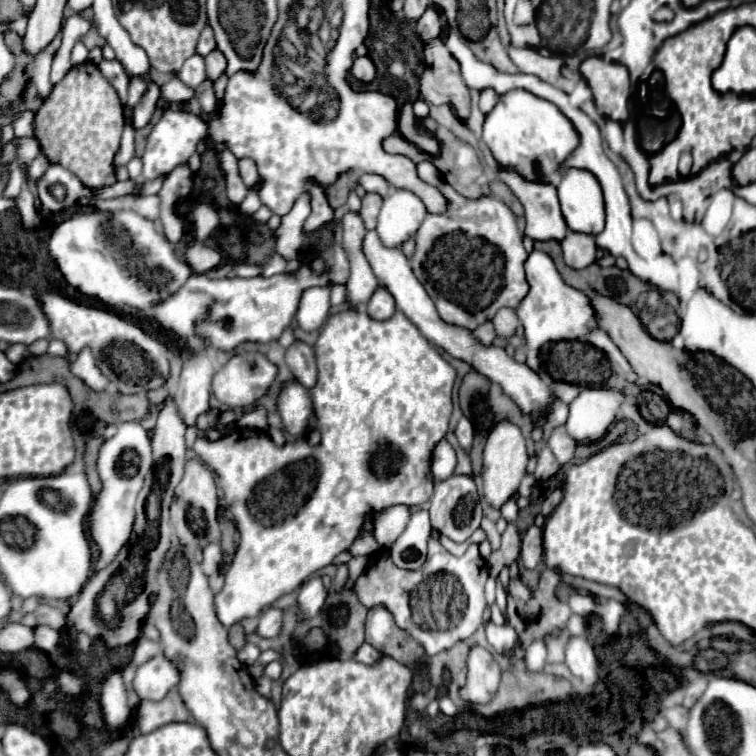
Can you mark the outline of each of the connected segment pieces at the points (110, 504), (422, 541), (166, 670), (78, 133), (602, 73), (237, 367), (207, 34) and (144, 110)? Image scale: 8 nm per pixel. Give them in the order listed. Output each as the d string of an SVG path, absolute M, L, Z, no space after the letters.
M136 421L120 423L116 435L104 441L100 447L98 475L104 489L98 493L94 509L88 517L92 539L100 547L100 561L96 563L96 571L106 567L118 555L120 547L128 543L132 535L132 523L134 523L134 501L150 469L152 469L152 445L150 445L148 431Z
M424 509L412 511L406 529L400 533L400 537L394 541L394 545L388 549L394 565L400 569L410 569L410 571L422 569L422 565L426 561L426 553L428 553L426 543L430 539L430 531L432 531L432 527L430 527L428 511L424 511Z
M156 655L148 663L144 663L134 677L134 689L138 697L152 701L164 699L166 693L178 683L180 683L178 667L164 655Z
M92 61L72 67L60 83L56 83L50 95L42 101L40 109L34 113L34 137L40 143L40 151L50 163L58 163L72 171L84 185L104 185L106 177L114 175L114 155L120 149L120 137L124 131L124 107L118 99L116 89L100 73Z
M588 57L580 63L580 73L588 81L596 105L606 117L624 123L628 119L630 79L626 67L608 63L600 57Z
M246 351L246 353L238 353L234 355L218 373L216 377L212 379L212 391L216 395L216 399L222 403L222 405L228 405L232 409L236 407L242 407L242 409L250 409L256 405L256 401L260 397L264 397L274 379L278 375L278 367L268 361L266 355L262 355L260 351Z
M206 25L200 33L200 41L198 41L198 53L200 55L208 55L212 49L216 49L216 39L214 39L214 31L210 25Z
M150 81L144 95L142 95L142 99L134 107L134 129L142 129L142 127L146 127L150 123L158 99L160 99L160 85Z

